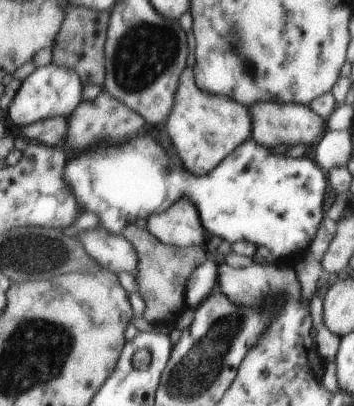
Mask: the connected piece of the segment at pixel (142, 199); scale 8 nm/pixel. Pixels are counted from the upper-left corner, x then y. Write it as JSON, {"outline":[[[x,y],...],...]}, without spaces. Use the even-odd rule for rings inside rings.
{"outline":[[[143,133],[119,144],[119,147],[98,144],[79,153],[69,154],[63,177],[67,179],[66,183],[74,198],[79,199],[81,211],[95,213],[101,221],[99,225],[110,234],[119,236],[128,225],[135,224],[137,219],[147,220],[153,214],[167,211],[176,201],[187,198],[197,208],[209,236],[220,237],[231,244],[238,241],[254,243],[255,263],[284,265],[293,269],[306,257],[305,253],[316,236],[326,213],[323,210],[325,193],[329,191],[327,175],[314,159],[307,156],[307,152],[300,157],[287,157],[285,154],[271,152],[270,148],[258,144],[251,137],[236,147],[209,174],[202,176],[188,172],[182,167],[174,151],[167,151],[162,142],[159,143],[159,139],[151,133]],[[293,253],[301,253],[296,264]]]}

